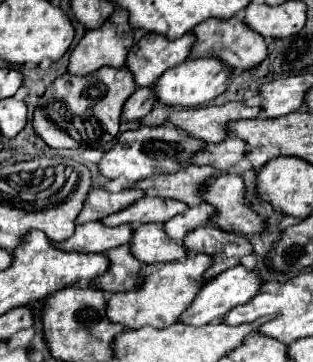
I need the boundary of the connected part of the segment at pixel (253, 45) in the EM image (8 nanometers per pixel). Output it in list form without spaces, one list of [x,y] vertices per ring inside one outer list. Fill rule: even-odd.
[[[208,19],[206,23],[200,23],[192,35],[196,35],[196,41],[192,45],[190,57],[198,59],[198,57],[216,57],[222,63],[226,63],[232,69],[238,71],[248,71],[254,69],[256,65],[260,65],[266,59],[266,43],[262,39],[262,35],[250,31],[240,19],[228,19],[228,21],[220,21],[220,19]]]

